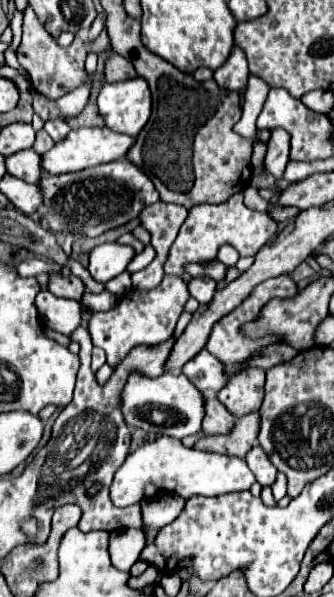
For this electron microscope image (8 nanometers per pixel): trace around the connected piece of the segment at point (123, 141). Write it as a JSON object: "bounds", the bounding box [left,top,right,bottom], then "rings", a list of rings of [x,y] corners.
{"bounds":[42,126,134,174],"rings":[[[96,126],[96,128],[80,128],[80,130],[70,130],[70,134],[58,142],[50,152],[42,156],[42,168],[48,174],[64,174],[64,172],[78,172],[90,166],[114,162],[118,158],[126,156],[126,150],[134,144],[134,136],[126,134],[116,134],[110,132],[106,126]]]}

